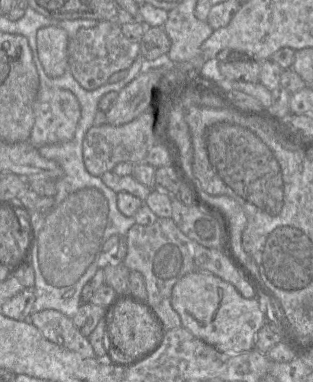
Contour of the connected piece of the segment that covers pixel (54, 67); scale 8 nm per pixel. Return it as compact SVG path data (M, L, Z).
M57 26L40 28L36 34L37 52L45 73L60 77L68 70L67 32Z

